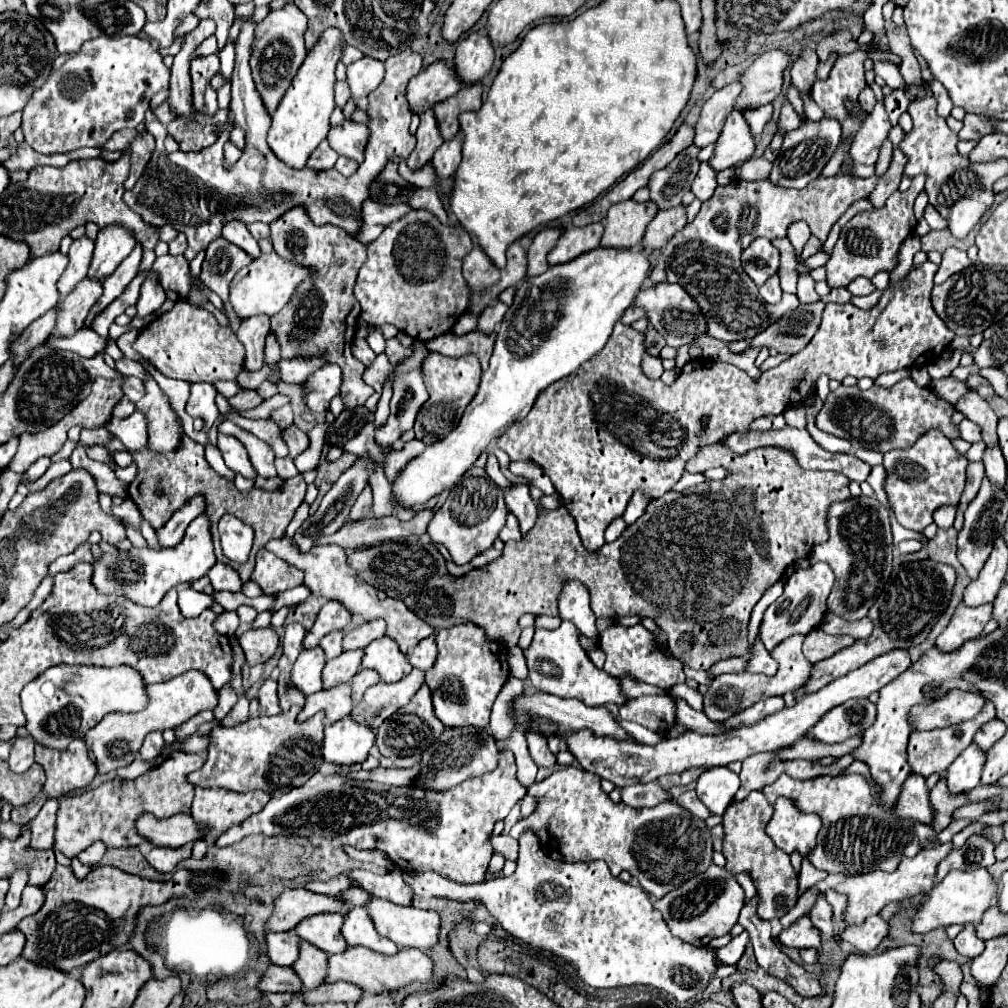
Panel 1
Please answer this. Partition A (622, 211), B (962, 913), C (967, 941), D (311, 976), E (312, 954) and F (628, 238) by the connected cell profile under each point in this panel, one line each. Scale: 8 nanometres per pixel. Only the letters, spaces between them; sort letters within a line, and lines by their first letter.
A F
B
C
D E

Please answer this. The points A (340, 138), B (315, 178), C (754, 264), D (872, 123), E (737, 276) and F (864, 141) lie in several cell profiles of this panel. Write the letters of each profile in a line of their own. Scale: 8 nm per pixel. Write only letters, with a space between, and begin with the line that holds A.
A
B
C
D F
E

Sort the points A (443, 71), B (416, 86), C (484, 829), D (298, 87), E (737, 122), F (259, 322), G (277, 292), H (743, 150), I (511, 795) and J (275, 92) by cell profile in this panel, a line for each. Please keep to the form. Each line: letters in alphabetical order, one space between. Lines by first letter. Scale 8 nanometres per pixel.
A B
C I
D
E H
F
G
J

